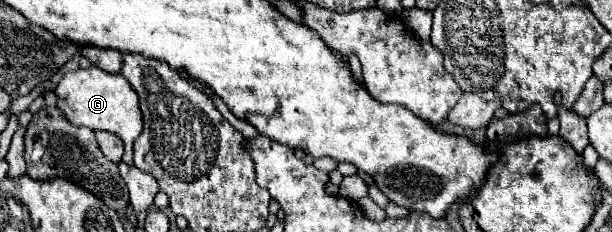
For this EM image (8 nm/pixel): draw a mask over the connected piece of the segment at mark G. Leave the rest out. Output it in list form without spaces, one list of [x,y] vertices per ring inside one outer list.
[[[90,66],[86,70],[78,68],[74,72],[68,72],[58,82],[54,94],[58,96],[56,106],[74,126],[88,126],[92,130],[112,132],[124,140],[126,152],[132,152],[132,144],[142,132],[142,112],[134,88],[130,88],[128,80],[122,74],[108,74],[96,66]]]

